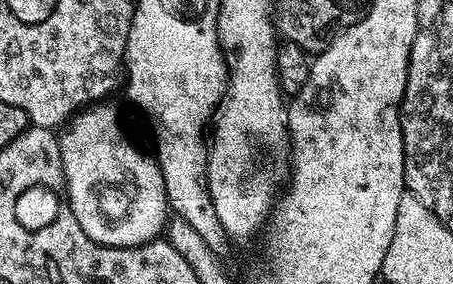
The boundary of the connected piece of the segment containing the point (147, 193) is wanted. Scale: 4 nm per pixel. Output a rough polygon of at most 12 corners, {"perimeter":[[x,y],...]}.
{"perimeter":[[117,108],[61,131],[66,198],[101,246],[143,246],[168,220],[157,161]]}

